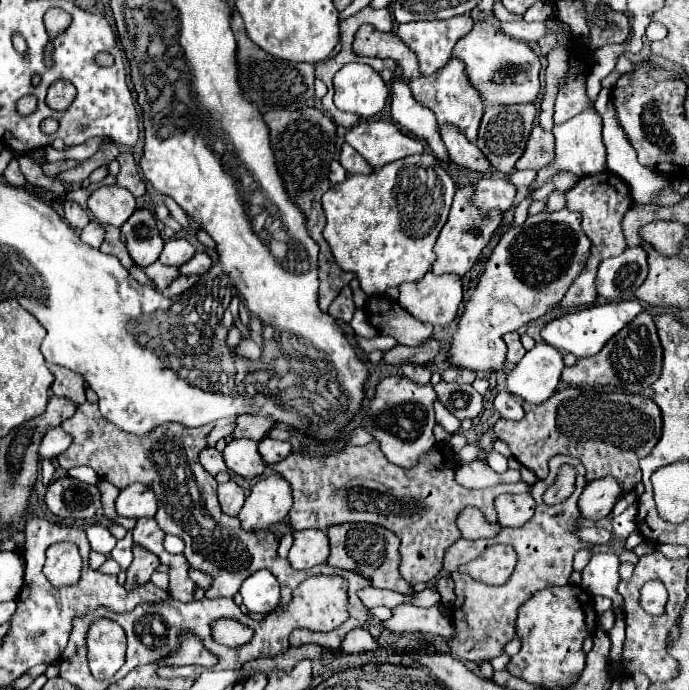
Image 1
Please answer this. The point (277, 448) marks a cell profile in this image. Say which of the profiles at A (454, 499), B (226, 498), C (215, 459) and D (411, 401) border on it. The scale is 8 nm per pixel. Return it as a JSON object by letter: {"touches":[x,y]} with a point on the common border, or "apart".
{"A":{"touches":[279,460]},"B":"apart","C":"apart","D":"apart"}

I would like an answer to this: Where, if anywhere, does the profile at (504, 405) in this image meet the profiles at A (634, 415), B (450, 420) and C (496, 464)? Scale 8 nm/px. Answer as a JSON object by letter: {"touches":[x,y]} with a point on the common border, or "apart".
{"A":{"touches":[521,418]},"B":"apart","C":"apart"}

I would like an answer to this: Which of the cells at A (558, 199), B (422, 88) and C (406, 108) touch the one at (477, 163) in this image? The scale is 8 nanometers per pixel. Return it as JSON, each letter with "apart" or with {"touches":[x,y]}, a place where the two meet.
{"A":"apart","B":{"touches":[459,129]},"C":{"touches":[443,143]}}

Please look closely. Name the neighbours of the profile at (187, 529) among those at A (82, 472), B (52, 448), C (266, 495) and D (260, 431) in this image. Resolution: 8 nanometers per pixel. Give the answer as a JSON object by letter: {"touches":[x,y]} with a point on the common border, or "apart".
{"A":{"touches":[87,465]},"B":{"touches":[69,446]},"C":{"touches":[250,531]},"D":{"touches":[234,425]}}

